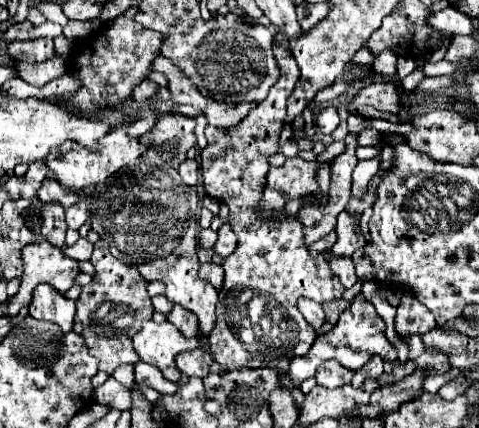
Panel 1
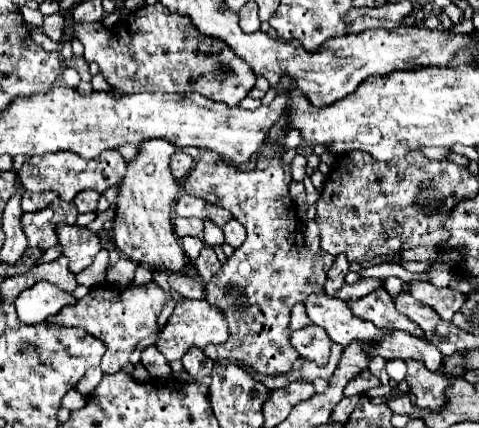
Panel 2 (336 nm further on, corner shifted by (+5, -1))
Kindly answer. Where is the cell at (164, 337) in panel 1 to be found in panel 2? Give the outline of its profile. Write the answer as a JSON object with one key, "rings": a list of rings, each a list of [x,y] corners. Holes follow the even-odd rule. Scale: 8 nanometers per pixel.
{"rings":[[[182,300],[176,304],[170,320],[166,322],[164,330],[156,336],[154,346],[164,354],[168,362],[182,360],[188,348],[206,348],[208,344],[224,344],[228,338],[228,326],[224,324],[224,314],[216,308],[212,308],[206,300]]]}

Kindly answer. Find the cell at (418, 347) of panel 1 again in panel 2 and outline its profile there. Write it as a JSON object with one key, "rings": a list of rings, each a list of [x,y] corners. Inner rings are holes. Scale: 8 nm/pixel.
{"rings":[[[406,360],[408,372],[406,382],[410,392],[416,396],[416,406],[420,408],[442,408],[444,404],[444,390],[452,384],[446,376],[432,372],[424,366],[422,360]]]}

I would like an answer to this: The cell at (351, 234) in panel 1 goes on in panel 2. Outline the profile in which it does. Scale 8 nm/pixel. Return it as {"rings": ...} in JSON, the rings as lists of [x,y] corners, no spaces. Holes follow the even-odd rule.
{"rings":[[[344,254],[336,256],[332,268],[330,268],[328,274],[326,274],[326,276],[328,276],[328,278],[326,278],[326,294],[328,294],[328,296],[334,296],[334,294],[340,290],[340,286],[344,284],[344,276],[348,274],[348,270],[350,270],[348,258],[346,258]]]}

